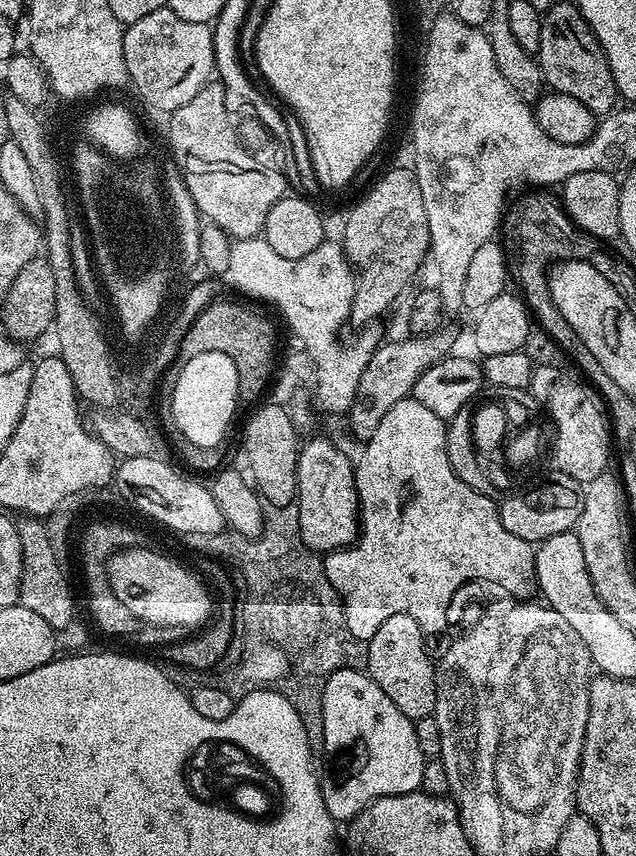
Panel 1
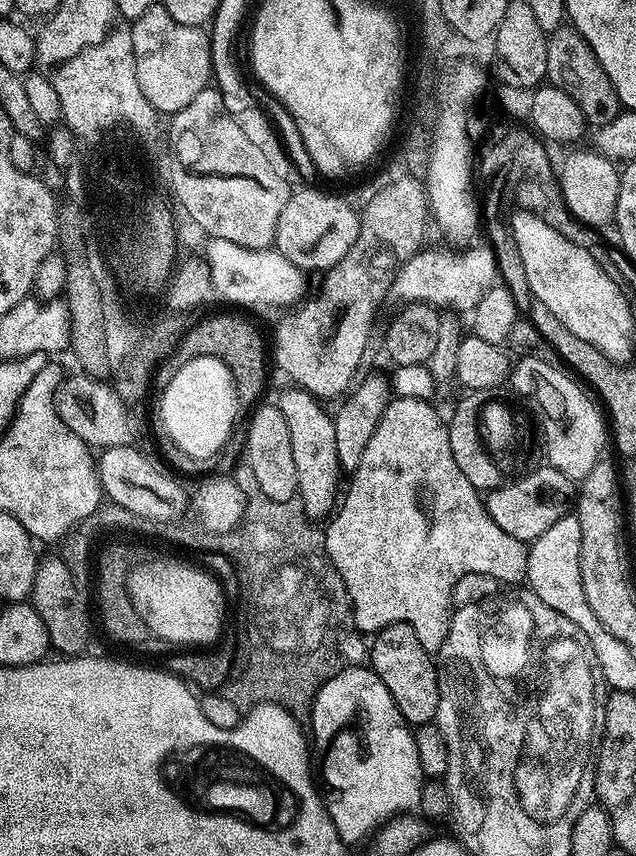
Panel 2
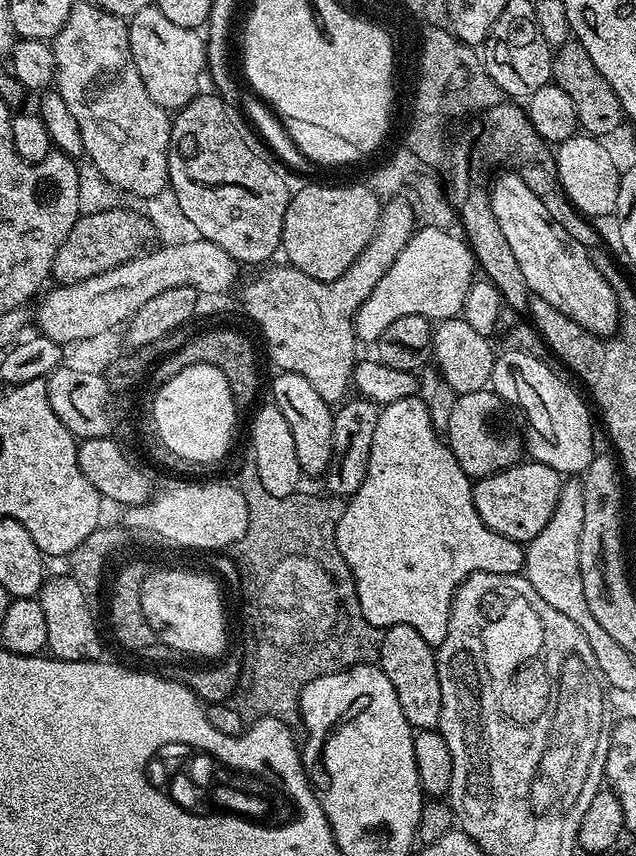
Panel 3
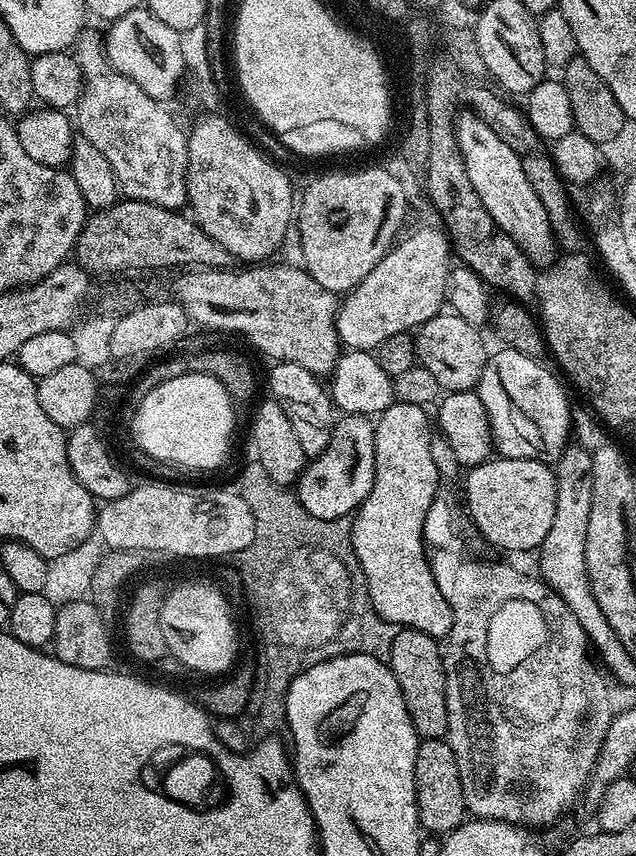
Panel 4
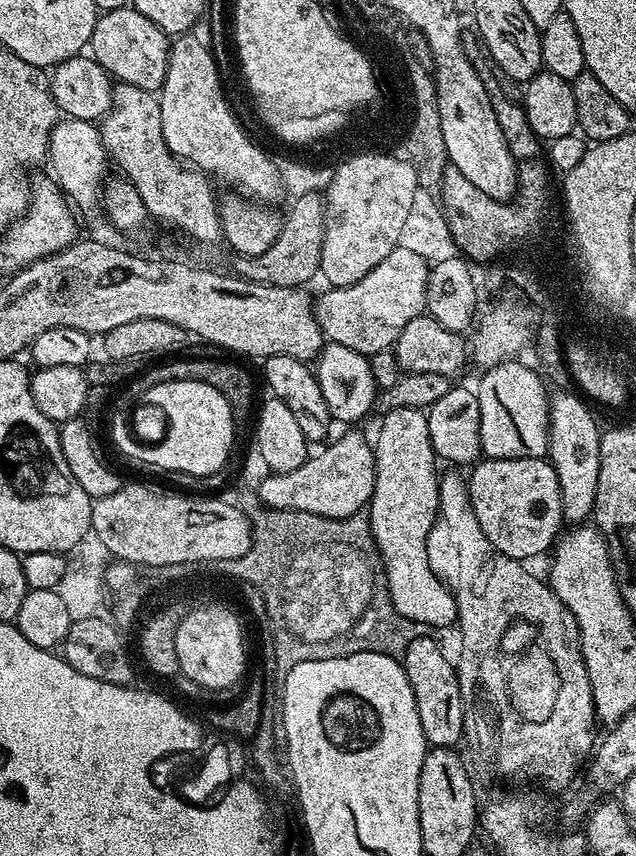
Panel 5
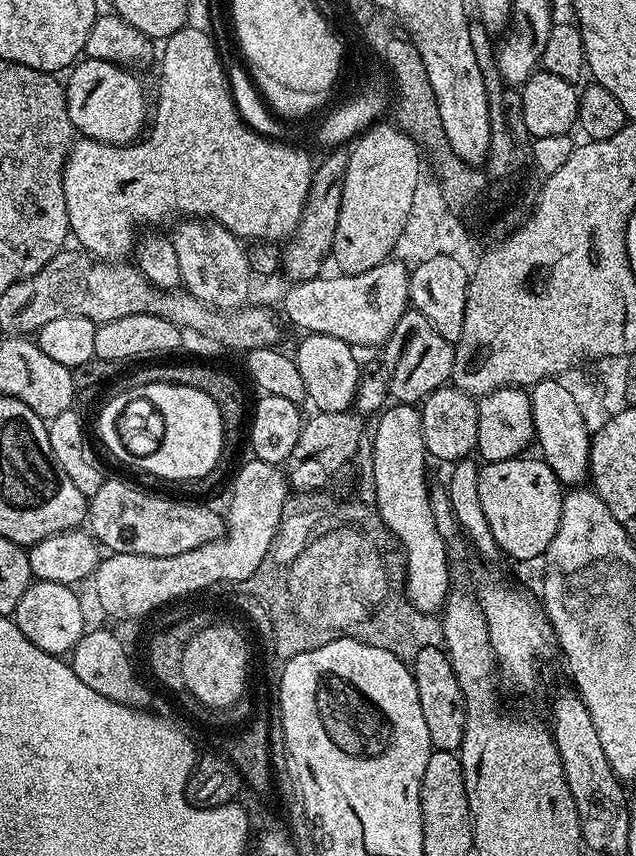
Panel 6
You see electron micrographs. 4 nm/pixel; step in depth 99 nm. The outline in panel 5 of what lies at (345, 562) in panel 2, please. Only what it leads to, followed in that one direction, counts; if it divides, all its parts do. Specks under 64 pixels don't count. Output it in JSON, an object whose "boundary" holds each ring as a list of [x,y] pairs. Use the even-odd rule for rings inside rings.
{"boundary":[[[394,409],[390,410],[385,416],[379,417],[380,429],[374,435],[374,451],[376,453],[376,481],[374,482],[374,494],[372,495],[372,502],[366,509],[368,520],[372,524],[372,541],[376,543],[376,550],[380,557],[380,563],[384,570],[384,576],[388,580],[388,592],[392,596],[394,602],[394,610],[398,610],[398,614],[402,614],[406,618],[413,620],[418,626],[424,624],[428,628],[448,628],[457,623],[454,605],[452,602],[452,595],[444,587],[444,583],[435,576],[430,570],[430,562],[428,561],[428,550],[430,541],[428,535],[432,529],[432,525],[438,519],[438,509],[440,507],[440,480],[438,479],[438,472],[436,476],[436,464],[438,465],[438,457],[436,451],[432,448],[430,442],[430,426],[428,425],[428,414],[425,409]]]}

